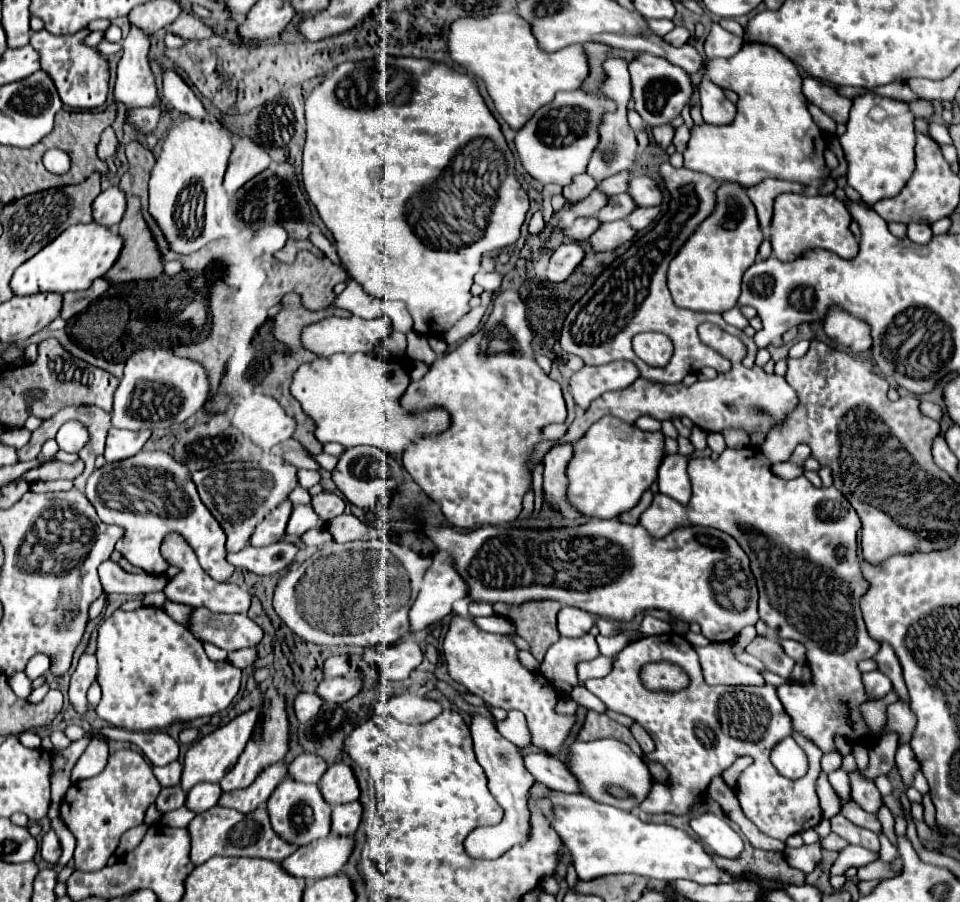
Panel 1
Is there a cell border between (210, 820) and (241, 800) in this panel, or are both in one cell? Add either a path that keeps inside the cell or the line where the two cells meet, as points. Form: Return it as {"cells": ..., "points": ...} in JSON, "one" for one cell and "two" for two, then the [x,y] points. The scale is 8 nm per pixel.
{"cells":"two","points":[[219,803],[223,807],[230,807],[231,809],[236,809],[237,811],[246,814],[254,813],[257,809],[259,809],[259,807],[266,806]]}

